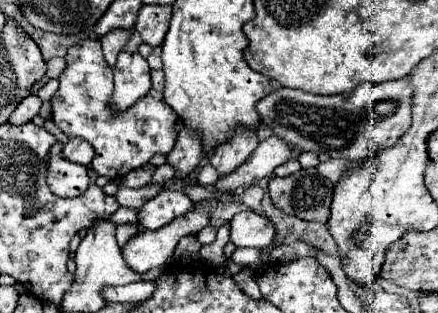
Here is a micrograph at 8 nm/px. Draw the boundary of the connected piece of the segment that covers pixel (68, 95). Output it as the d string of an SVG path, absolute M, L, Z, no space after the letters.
M86 39L68 49L66 69L60 75L60 89L52 97L52 119L54 123L68 135L86 139L96 155L90 163L98 175L106 175L110 179L122 179L130 171L148 163L148 159L156 153L168 155L176 143L174 125L178 115L168 107L162 99L164 91L164 71L152 71L152 89L148 95L138 99L128 111L114 113L108 107L110 93L114 89L112 69L102 59L102 47L96 39Z

